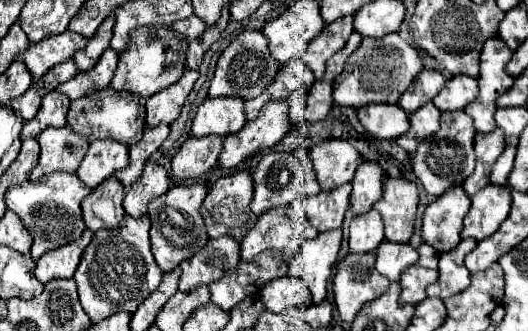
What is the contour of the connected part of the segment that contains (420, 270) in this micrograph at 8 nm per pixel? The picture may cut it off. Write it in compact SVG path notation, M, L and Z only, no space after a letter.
M419 265L409 267L407 271L403 271L399 285L401 285L401 301L409 303L409 305L417 305L419 301L423 301L425 289L429 283L435 283L437 279L437 271L435 269L425 269Z

